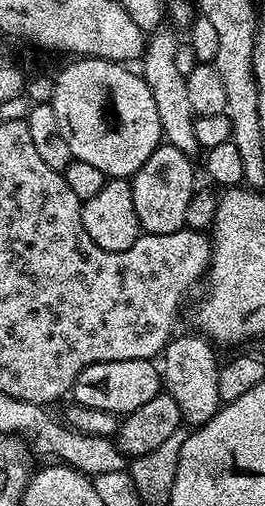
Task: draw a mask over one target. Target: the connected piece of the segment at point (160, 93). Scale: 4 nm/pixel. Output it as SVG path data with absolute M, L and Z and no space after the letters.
M161 28L147 38L142 58L142 66L144 65L142 76L154 95L154 104L158 107L158 119L164 128L163 140L167 144L178 147L178 151L196 155L201 152L198 139L194 135L197 115L190 107L190 98L186 92L186 77L182 75L182 71L178 71L178 67L174 67L178 38L171 33L173 32L171 28L168 28L169 30L167 28Z

